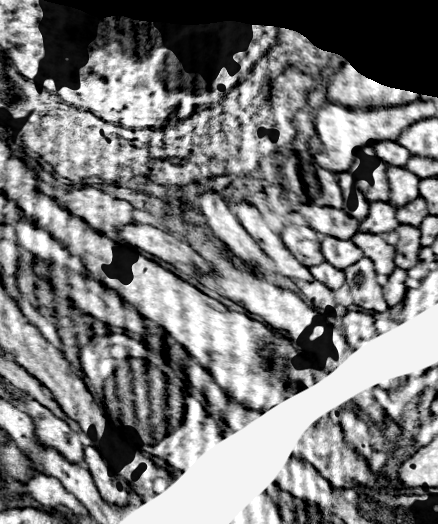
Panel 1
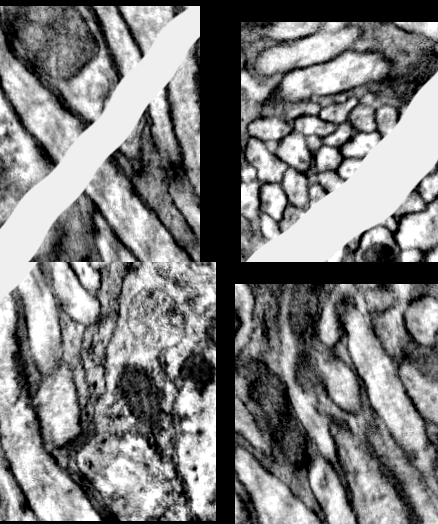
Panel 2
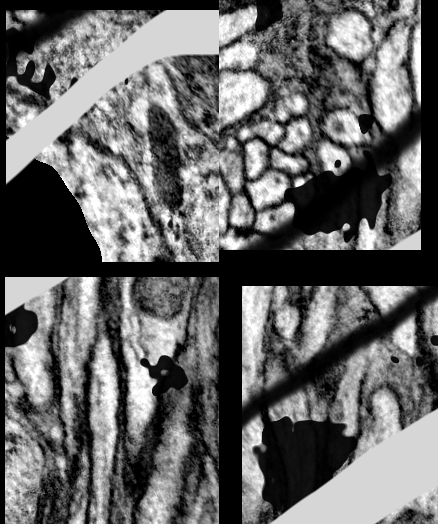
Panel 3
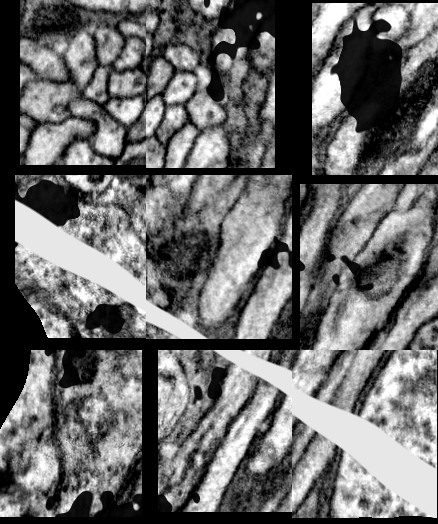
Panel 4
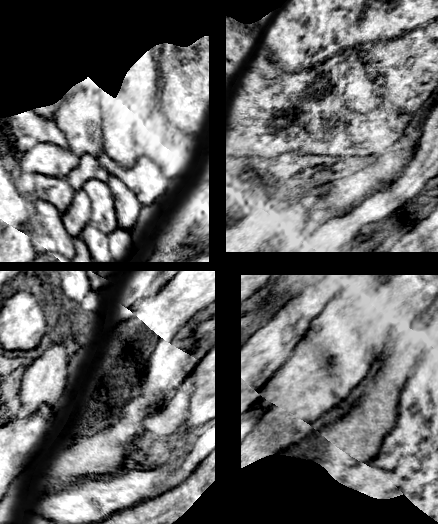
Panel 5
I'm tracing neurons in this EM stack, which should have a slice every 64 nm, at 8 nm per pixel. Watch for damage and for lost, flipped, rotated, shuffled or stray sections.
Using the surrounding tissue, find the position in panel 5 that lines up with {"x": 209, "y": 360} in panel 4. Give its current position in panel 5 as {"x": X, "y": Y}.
{"x": 345, "y": 181}

